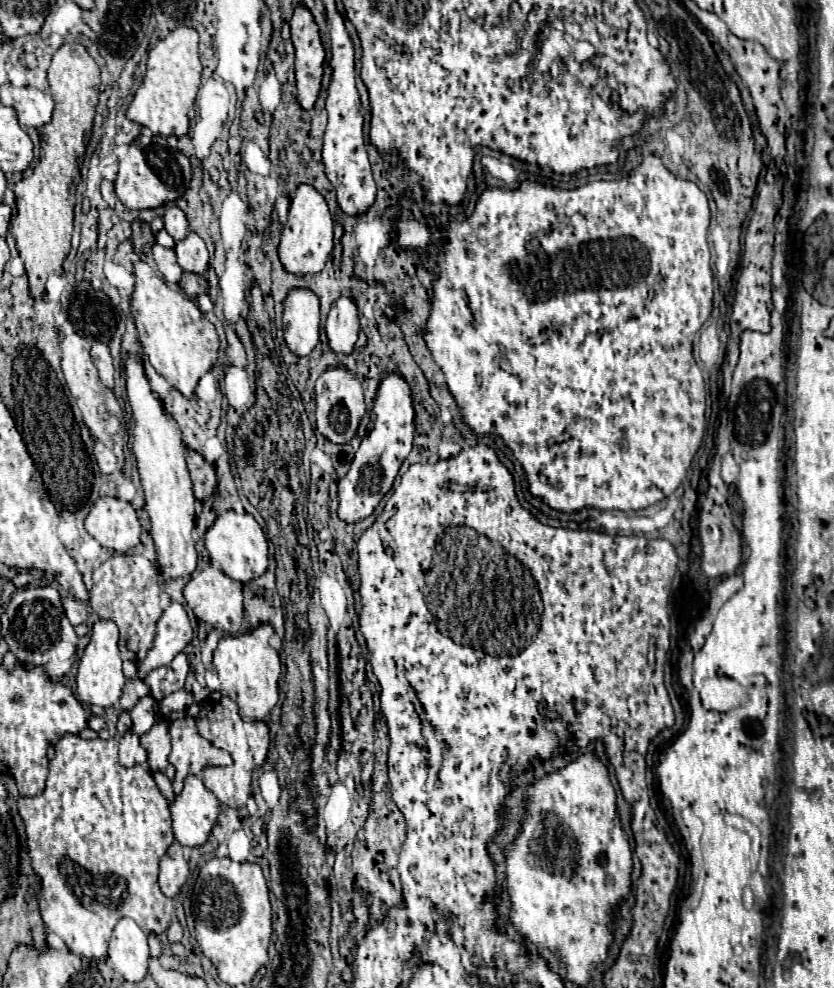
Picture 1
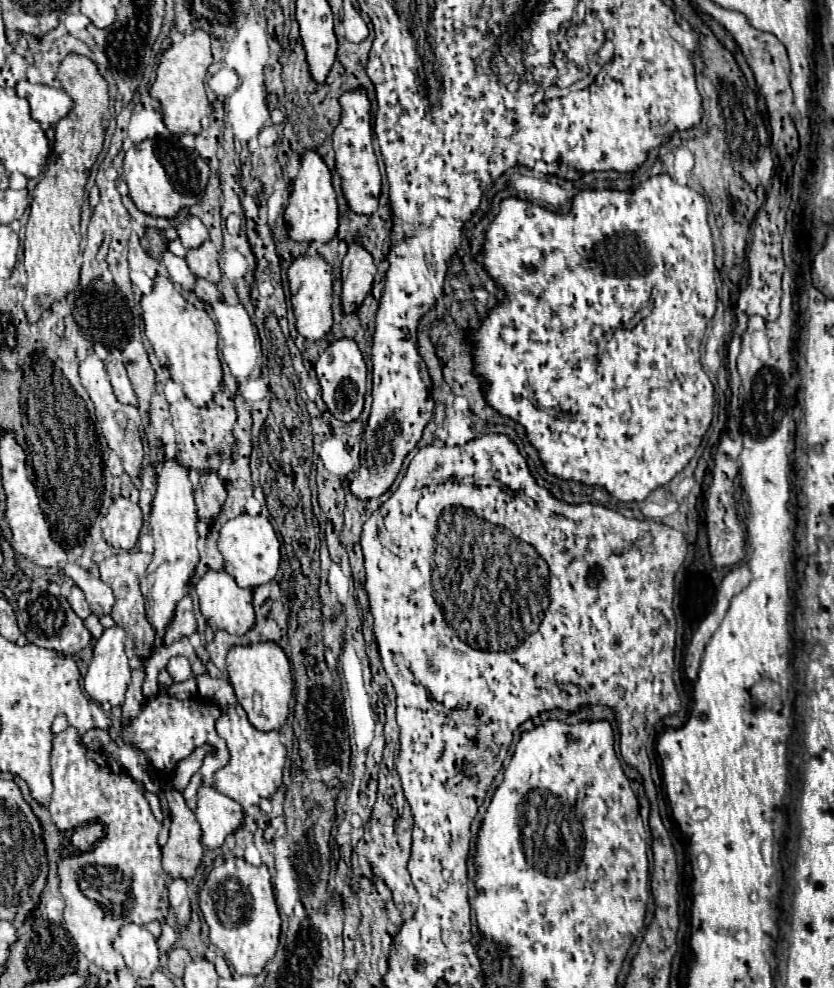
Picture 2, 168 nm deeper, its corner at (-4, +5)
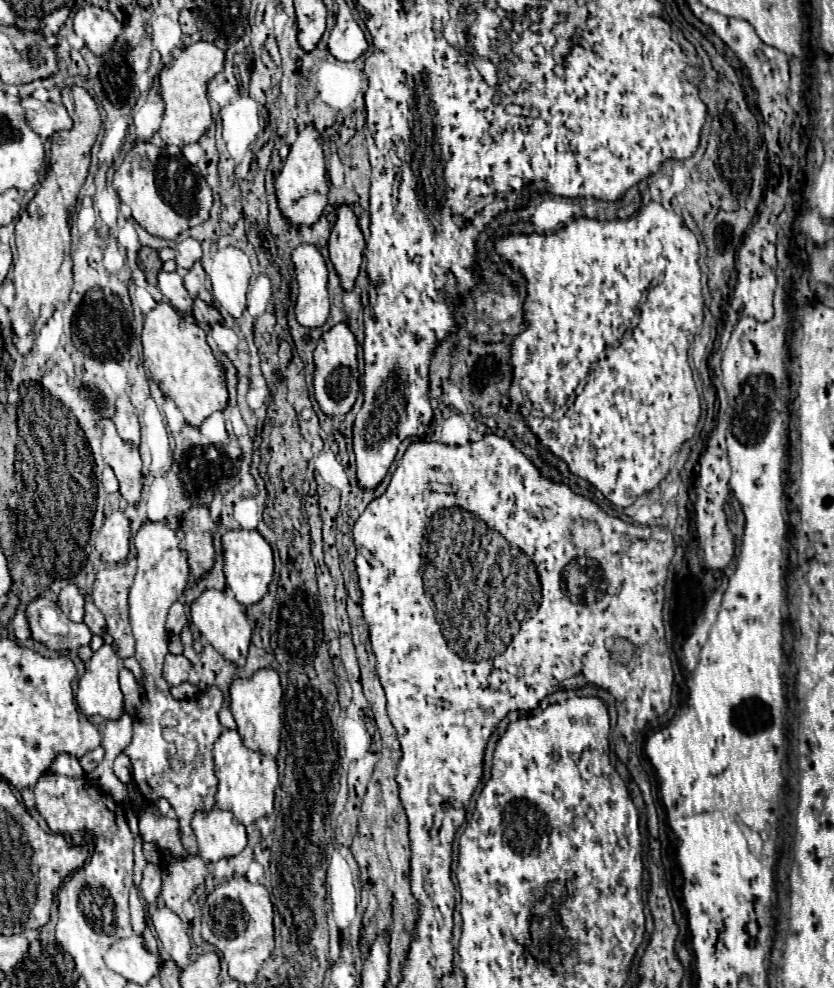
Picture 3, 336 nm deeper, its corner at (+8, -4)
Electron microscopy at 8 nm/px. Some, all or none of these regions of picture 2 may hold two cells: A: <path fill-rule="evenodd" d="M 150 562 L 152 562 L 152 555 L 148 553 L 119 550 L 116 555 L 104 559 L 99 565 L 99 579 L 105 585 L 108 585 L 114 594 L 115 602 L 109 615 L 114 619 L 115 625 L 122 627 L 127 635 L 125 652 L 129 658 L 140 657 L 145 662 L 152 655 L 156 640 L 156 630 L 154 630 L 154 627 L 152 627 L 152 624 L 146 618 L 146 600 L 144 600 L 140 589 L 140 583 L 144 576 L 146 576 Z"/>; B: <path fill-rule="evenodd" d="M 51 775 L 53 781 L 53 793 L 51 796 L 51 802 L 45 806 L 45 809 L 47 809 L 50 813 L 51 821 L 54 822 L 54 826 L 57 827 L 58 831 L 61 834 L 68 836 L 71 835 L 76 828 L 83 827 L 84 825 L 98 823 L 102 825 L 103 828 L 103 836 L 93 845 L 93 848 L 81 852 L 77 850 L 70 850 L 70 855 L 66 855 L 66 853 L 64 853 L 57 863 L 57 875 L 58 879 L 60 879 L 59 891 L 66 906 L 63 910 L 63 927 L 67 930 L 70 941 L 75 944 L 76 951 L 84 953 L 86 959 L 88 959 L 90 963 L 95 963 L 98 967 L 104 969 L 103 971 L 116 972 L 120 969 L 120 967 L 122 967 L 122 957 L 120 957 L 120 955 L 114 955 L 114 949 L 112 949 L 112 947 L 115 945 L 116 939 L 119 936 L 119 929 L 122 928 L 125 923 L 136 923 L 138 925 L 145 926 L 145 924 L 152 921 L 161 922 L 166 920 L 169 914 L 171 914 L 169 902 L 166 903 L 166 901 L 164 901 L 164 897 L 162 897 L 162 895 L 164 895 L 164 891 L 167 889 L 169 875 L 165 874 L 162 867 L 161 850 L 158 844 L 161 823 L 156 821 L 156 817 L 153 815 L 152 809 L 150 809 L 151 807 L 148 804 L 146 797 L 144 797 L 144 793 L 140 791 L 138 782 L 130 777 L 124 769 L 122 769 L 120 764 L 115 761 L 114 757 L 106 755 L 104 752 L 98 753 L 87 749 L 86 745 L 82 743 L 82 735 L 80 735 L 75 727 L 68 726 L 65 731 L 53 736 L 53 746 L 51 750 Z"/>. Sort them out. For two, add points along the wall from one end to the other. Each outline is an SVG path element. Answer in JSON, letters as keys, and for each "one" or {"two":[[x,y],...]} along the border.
{"A":"one","B":"one"}

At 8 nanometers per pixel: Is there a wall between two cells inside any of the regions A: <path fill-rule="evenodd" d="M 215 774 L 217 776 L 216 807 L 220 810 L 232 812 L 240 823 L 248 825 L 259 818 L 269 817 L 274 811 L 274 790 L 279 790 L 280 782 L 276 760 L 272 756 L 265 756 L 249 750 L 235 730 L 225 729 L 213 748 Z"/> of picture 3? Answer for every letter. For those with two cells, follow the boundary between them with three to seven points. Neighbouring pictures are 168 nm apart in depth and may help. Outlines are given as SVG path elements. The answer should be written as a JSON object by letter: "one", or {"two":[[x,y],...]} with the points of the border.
{"A":"one"}

